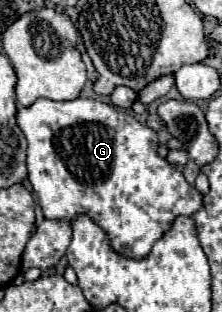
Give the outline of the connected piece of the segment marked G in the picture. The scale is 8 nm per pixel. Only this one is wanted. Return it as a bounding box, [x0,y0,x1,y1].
[17,97,203,259]

